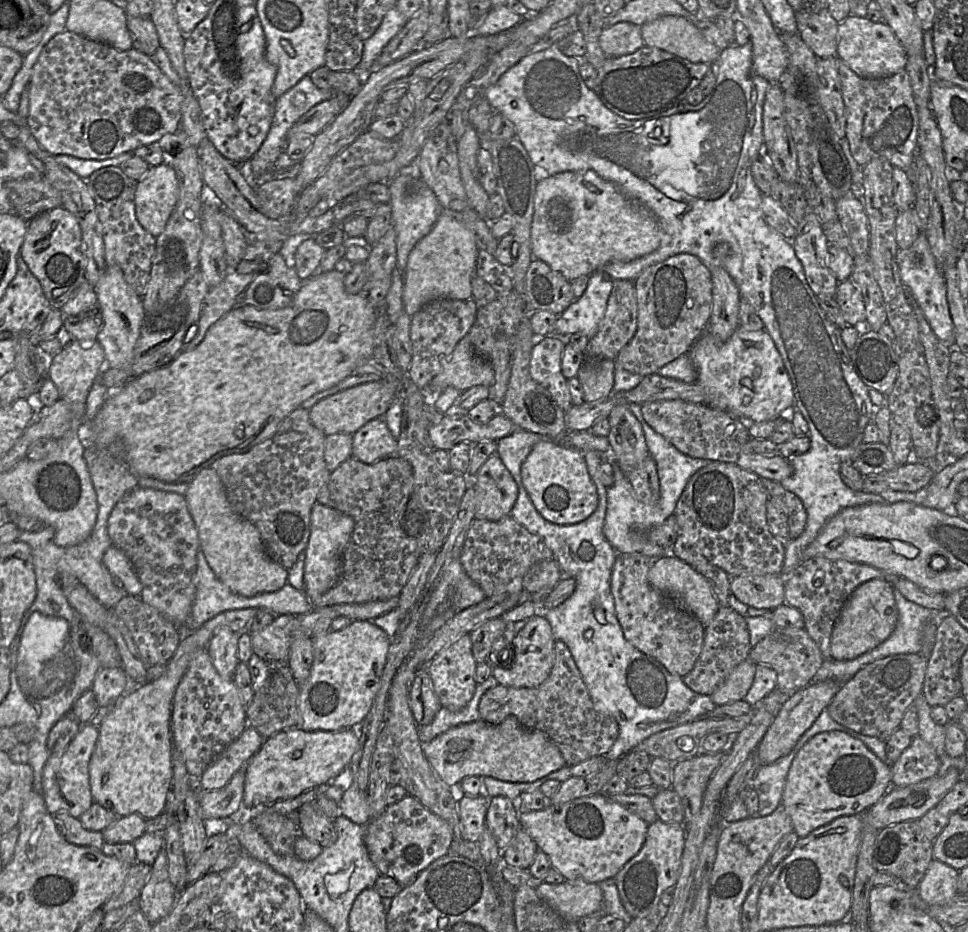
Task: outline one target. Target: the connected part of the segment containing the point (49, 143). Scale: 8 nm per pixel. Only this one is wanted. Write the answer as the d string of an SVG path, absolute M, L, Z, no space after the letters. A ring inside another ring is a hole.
M64 30L56 34L42 49L28 84L29 115L27 124L40 146L51 155L70 155L82 159L108 159L125 152L132 152L140 146L158 142L164 135L180 129L183 96L179 87L158 67L152 57L131 48L121 51L99 40L92 40L77 33Z

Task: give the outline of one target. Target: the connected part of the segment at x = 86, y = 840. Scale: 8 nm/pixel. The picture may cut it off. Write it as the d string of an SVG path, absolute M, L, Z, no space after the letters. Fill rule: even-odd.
M58 811L53 817L61 835L69 843L99 850L102 848L105 842L102 832L86 829L80 818L73 817L66 811Z

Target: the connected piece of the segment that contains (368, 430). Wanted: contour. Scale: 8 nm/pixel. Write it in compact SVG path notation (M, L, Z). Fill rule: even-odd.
M381 418L367 422L353 434L352 457L373 464L389 456L396 456L398 440Z

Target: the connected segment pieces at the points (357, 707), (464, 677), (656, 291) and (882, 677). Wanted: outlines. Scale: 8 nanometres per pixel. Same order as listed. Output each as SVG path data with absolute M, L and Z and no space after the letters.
M353 620L339 630L311 637L313 663L308 679L299 685L299 727L305 731L358 728L380 688L391 639L370 620Z
M469 633L461 635L450 645L443 648L427 664L426 669L442 707L453 712L466 707L472 699L477 686L475 681L476 666L477 661L472 653L472 639Z
M678 254L645 268L634 281L638 320L633 338L619 352L615 362L625 370L647 376L688 353L706 331L712 312L712 277L700 259Z
M921 653L896 654L876 660L840 686L827 711L837 723L886 741L900 728L905 711L922 693L927 664L928 659Z

